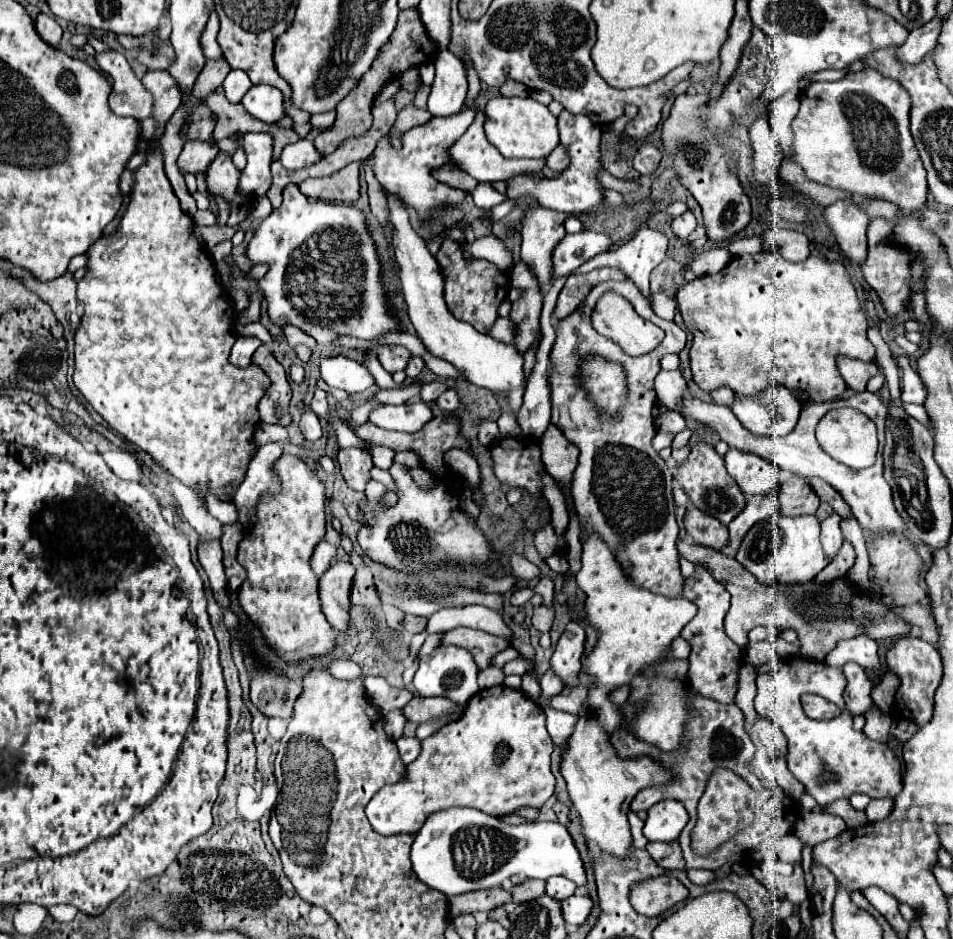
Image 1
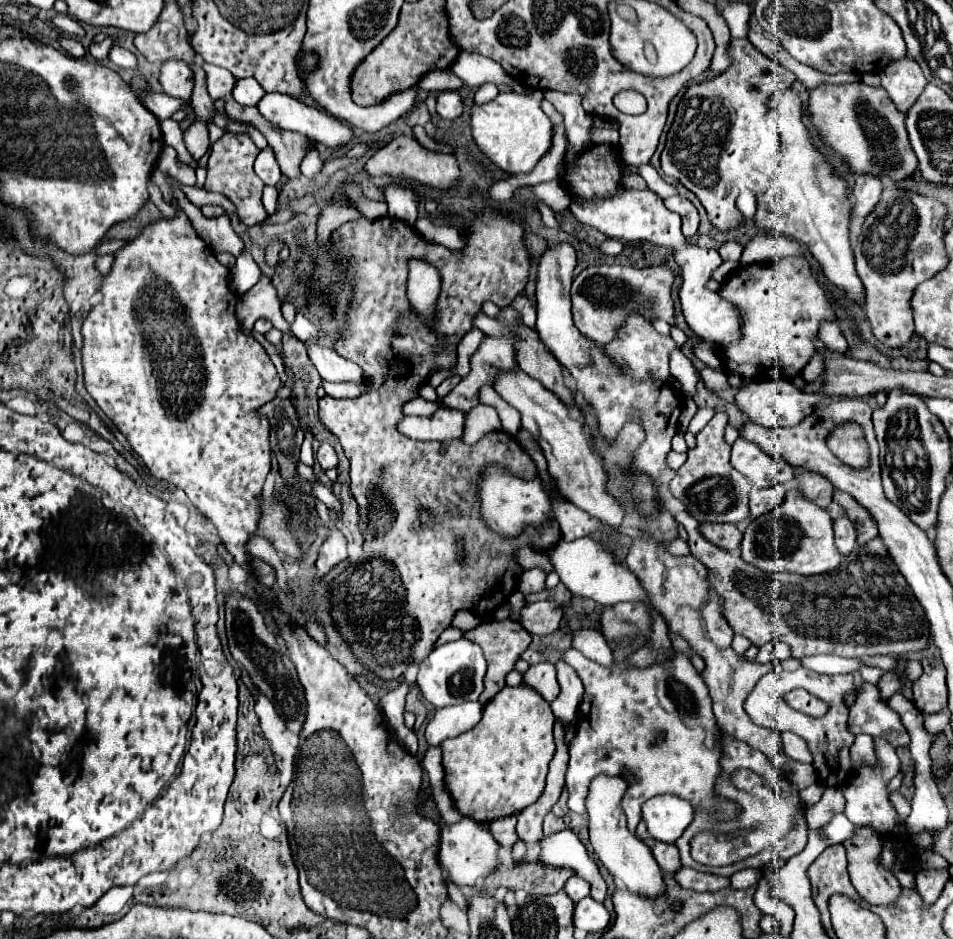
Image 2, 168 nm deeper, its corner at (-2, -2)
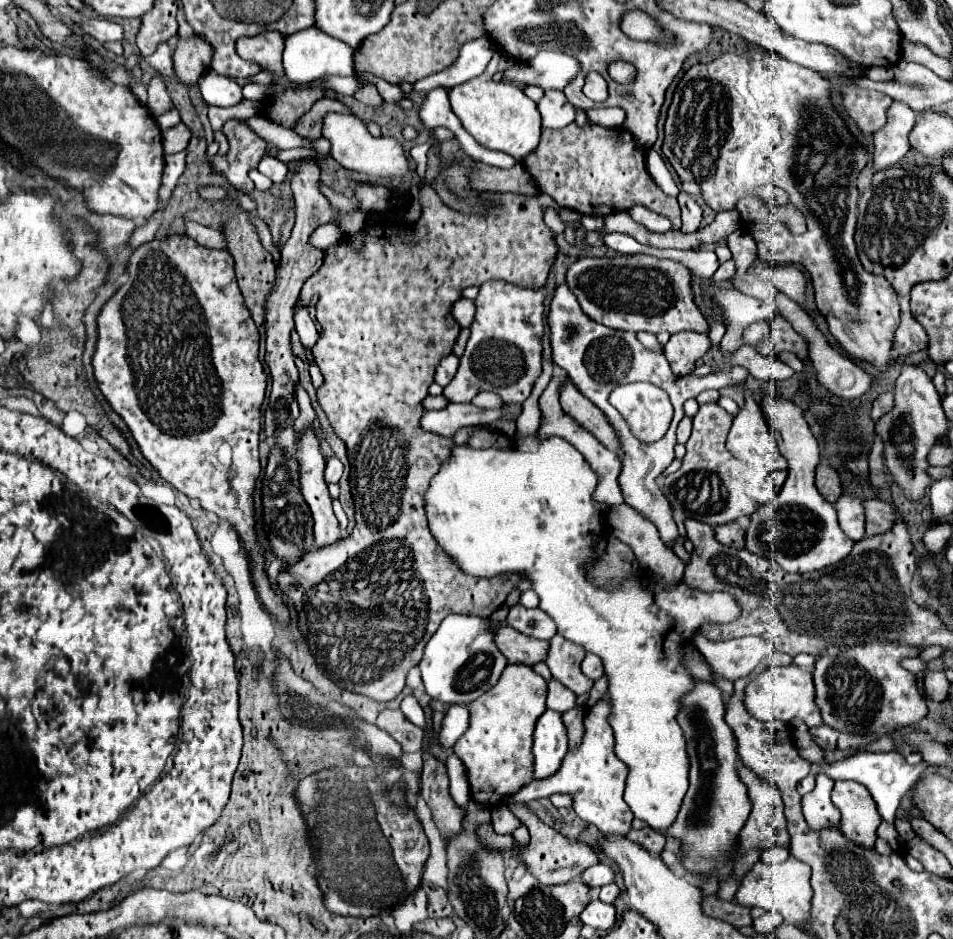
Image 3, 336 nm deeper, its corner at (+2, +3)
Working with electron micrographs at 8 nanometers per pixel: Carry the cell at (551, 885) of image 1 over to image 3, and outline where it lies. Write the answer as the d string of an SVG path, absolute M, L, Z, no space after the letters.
M595 864L581 874L581 880L583 880L583 884L587 884L591 888L601 888L601 886L613 882L613 870L605 864Z

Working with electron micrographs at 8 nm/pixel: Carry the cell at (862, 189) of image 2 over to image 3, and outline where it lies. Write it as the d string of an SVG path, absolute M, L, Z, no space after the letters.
M893 100L887 110L887 124L879 132L873 134L873 166L871 172L879 172L883 168L895 166L907 152L909 142L907 134L915 124L915 112L903 100Z

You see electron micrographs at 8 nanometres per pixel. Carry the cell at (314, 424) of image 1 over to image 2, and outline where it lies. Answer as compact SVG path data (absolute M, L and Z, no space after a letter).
M321 443L319 451L317 451L317 461L323 467L323 471L337 469L337 455L329 443Z

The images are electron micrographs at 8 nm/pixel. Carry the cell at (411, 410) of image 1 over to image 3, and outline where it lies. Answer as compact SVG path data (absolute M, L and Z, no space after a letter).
M447 404L443 410L425 412L421 416L421 428L425 432L435 432L439 436L453 438L461 428L475 424L491 424L503 414L515 420L521 414L519 404L503 404L499 410L483 410L475 404Z

